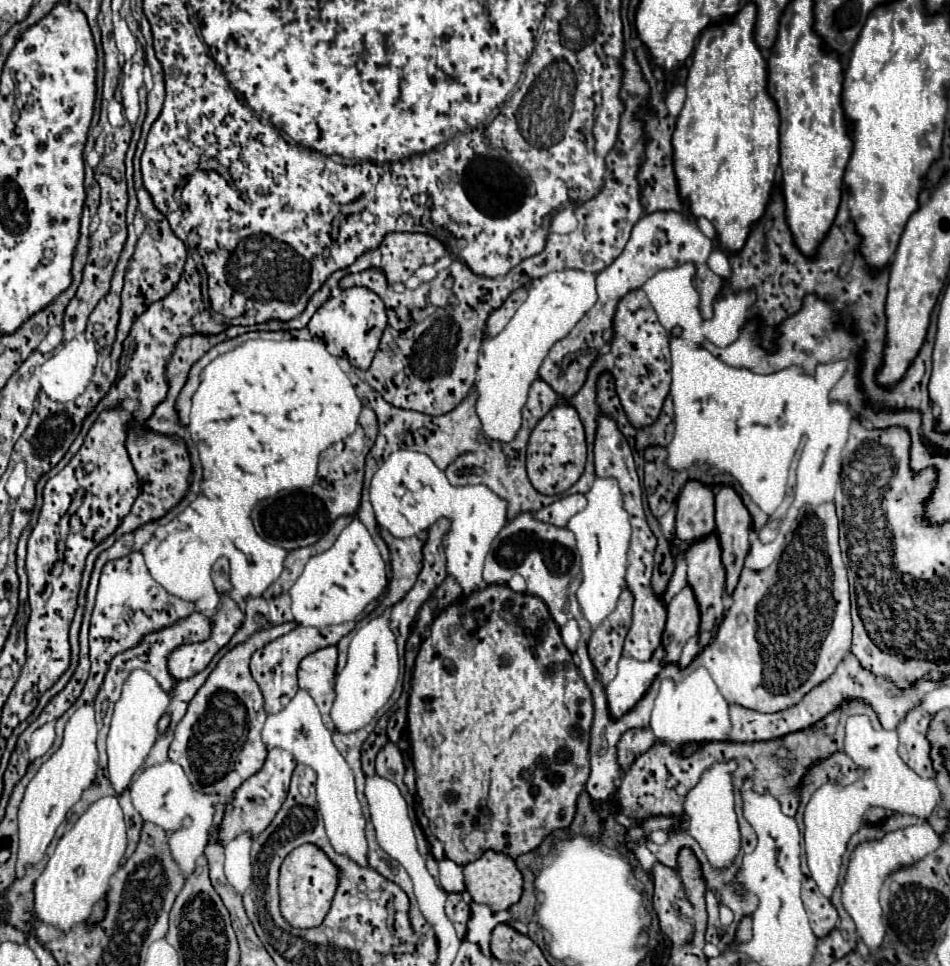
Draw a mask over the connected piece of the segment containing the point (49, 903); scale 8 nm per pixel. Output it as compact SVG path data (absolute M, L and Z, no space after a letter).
M103 797L89 805L79 821L67 831L35 881L35 913L49 925L71 929L91 915L93 905L105 895L109 877L117 871L127 847L125 821L119 801Z

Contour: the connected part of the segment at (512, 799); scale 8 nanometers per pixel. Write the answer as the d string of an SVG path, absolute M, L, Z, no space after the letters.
M487 585L485 589L475 591L471 597L459 599L457 605L447 607L431 625L429 637L421 643L419 655L415 659L413 671L413 691L409 697L409 719L407 731L411 739L413 751L413 767L417 777L417 795L423 807L425 817L429 819L429 829L443 843L445 857L455 861L457 865L467 865L477 861L481 853L469 853L463 845L465 837L479 829L485 833L483 851L505 853L511 859L517 859L523 853L529 853L541 845L541 841L553 833L555 829L567 829L577 811L577 799L585 791L585 783L589 779L589 729L593 723L593 697L587 689L583 677L573 665L571 651L565 647L559 627L553 621L547 605L529 593L515 593L507 585Z

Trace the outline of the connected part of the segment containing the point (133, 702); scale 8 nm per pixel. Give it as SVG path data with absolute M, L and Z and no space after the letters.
M137 669L127 679L123 695L115 705L111 729L109 729L109 735L107 735L107 757L109 757L107 771L109 771L109 779L111 779L117 793L125 791L133 773L143 765L143 761L149 755L153 743L157 741L157 721L163 715L169 701L171 701L171 697L145 671Z

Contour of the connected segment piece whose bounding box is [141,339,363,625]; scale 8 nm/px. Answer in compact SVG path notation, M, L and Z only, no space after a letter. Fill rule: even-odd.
M247 341L209 363L203 369L201 379L199 391L193 395L189 421L189 429L203 463L201 497L187 507L181 519L173 519L159 527L141 553L151 577L173 597L193 601L195 611L213 625L213 617L217 615L223 595L244 611L247 599L262 596L281 575L287 551L263 541L255 533L251 523L253 505L275 495L279 489L311 487L317 475L319 453L355 431L363 403L359 401L349 377L339 369L337 359L325 349L325 345L315 341ZM219 557L227 557L231 561L231 589L223 595L211 581L211 567Z

